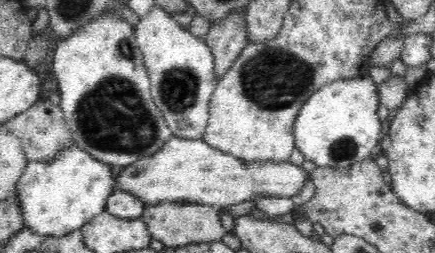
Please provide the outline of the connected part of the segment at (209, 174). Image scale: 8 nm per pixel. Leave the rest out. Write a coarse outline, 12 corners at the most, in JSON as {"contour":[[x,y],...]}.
{"contour":[[173,136],[119,167],[115,191],[146,207],[221,209],[292,198],[310,181],[290,161],[246,163]]}

